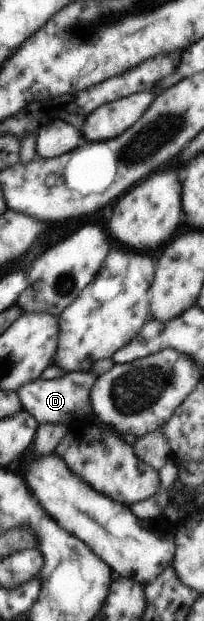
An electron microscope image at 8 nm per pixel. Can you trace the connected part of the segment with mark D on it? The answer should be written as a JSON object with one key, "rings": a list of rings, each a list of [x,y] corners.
{"rings":[[[91,371],[65,373],[64,376],[53,380],[38,378],[19,387],[18,400],[21,402],[22,409],[33,416],[37,425],[52,424],[52,422],[66,422],[72,425],[75,421],[85,420],[93,413],[90,408],[89,395],[96,378],[96,374]]]}

